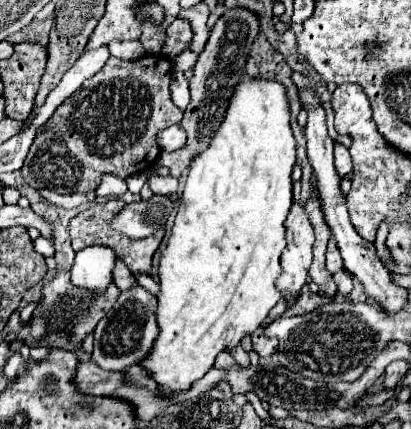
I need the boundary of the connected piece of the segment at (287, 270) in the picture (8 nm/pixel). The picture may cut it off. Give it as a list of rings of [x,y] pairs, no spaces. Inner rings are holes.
[[[293,203],[289,215],[287,215],[287,247],[281,255],[281,267],[283,273],[277,279],[277,287],[287,301],[287,309],[291,309],[299,295],[303,285],[309,277],[309,267],[313,261],[313,227],[307,219],[307,213],[301,205]]]

